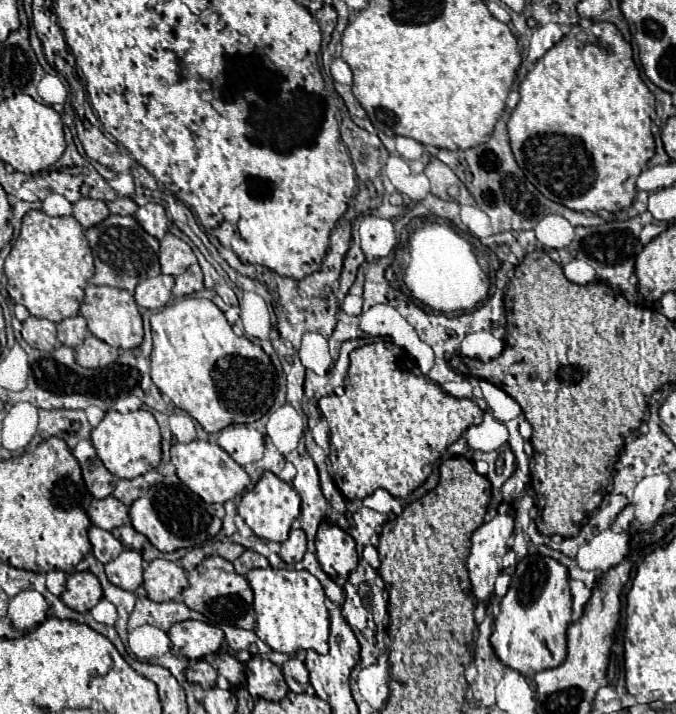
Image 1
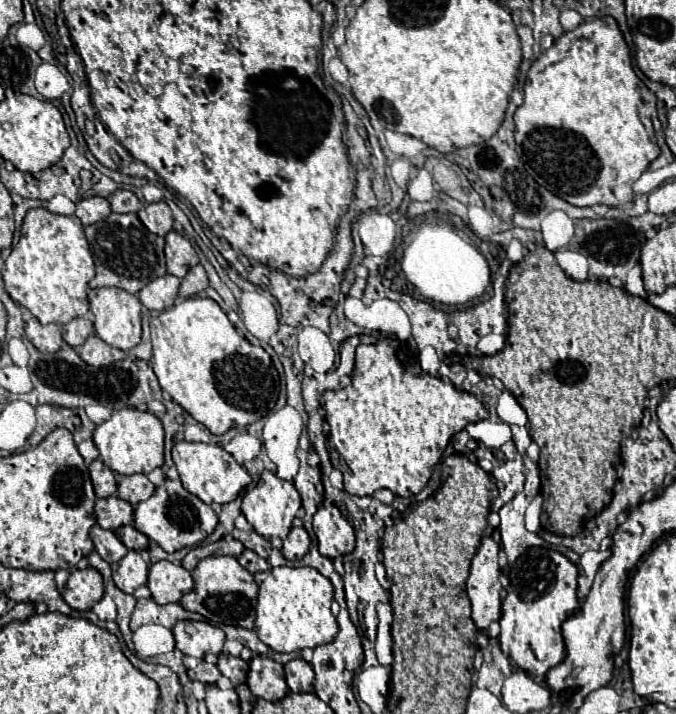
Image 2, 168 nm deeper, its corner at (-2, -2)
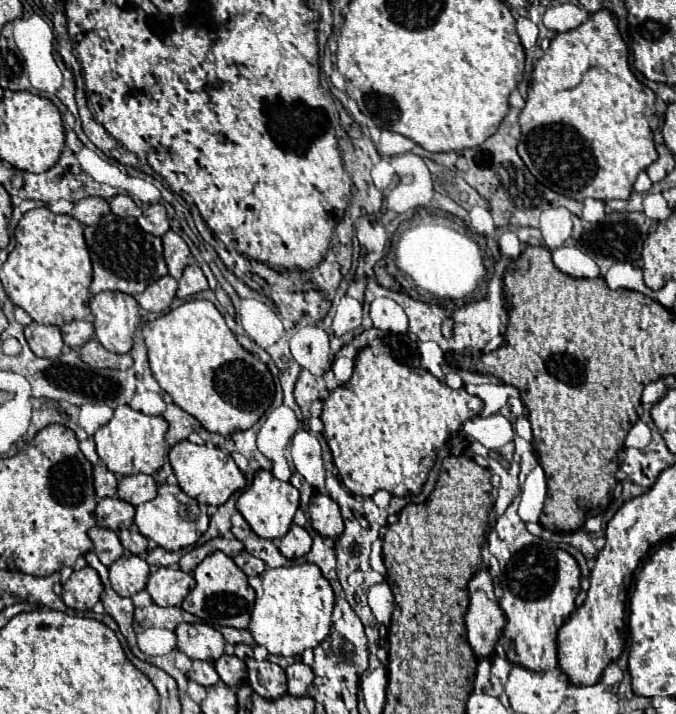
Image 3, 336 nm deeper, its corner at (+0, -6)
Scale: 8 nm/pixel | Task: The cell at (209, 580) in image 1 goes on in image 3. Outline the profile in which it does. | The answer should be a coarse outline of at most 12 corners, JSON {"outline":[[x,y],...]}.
{"outline":[[224,552],[194,572],[186,612],[248,628],[254,588]]}

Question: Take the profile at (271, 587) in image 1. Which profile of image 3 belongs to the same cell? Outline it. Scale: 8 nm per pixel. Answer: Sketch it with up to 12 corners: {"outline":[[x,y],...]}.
{"outline":[[316,564],[248,580],[248,630],[298,656],[330,630],[334,592]]}

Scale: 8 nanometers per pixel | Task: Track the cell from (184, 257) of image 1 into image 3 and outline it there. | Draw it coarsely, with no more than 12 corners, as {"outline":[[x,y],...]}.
{"outline":[[174,230],[162,236],[170,276],[196,264],[188,244]]}

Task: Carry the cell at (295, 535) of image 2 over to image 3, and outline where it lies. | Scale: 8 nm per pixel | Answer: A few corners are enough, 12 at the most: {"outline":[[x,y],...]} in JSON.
{"outline":[[292,524],[282,536],[280,552],[288,558],[304,556],[312,546],[310,534]]}

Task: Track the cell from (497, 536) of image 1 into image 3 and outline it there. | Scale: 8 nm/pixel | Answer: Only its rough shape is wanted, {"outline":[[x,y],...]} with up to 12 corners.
{"outline":[[488,570],[468,584],[466,636],[492,658],[506,624]]}

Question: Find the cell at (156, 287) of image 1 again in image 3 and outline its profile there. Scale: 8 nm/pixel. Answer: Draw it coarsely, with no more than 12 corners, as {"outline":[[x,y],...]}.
{"outline":[[166,274],[136,300],[160,314],[170,308],[178,282]]}

